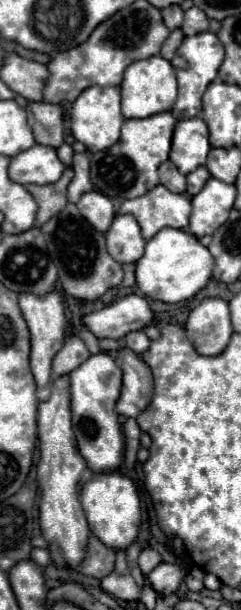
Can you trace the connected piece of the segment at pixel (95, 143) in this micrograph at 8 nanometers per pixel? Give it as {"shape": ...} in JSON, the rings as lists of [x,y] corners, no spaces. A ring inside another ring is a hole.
{"shape":[[[88,87],[72,105],[72,135],[76,141],[84,143],[88,151],[100,151],[112,147],[120,139],[120,125],[124,117],[120,113],[120,89],[118,87]]]}

